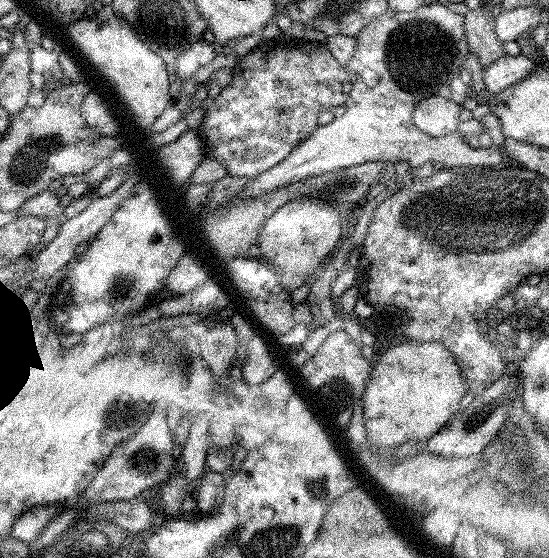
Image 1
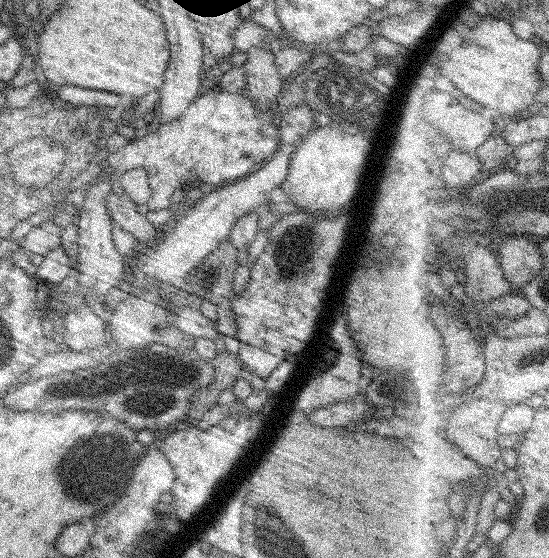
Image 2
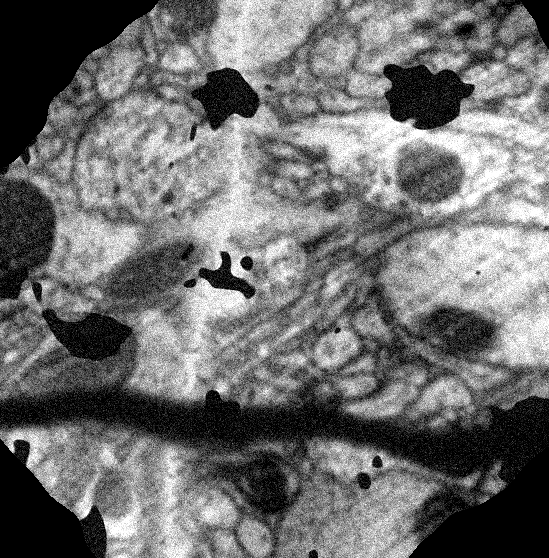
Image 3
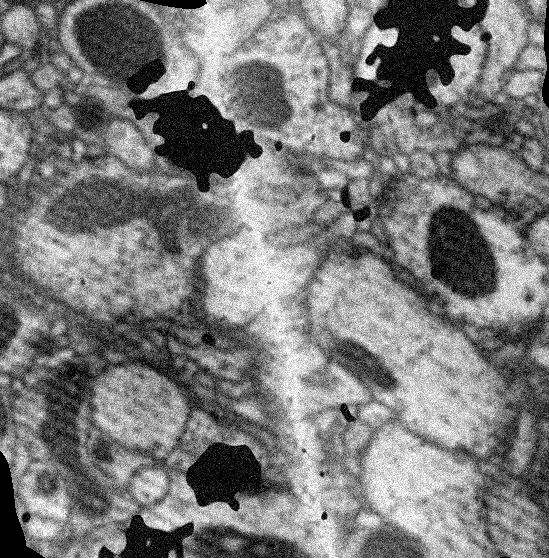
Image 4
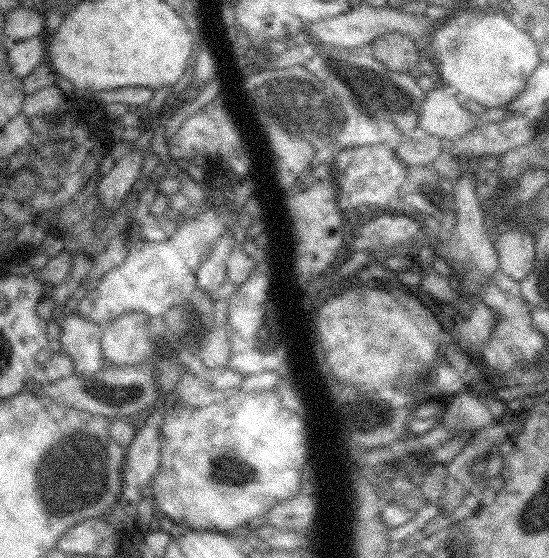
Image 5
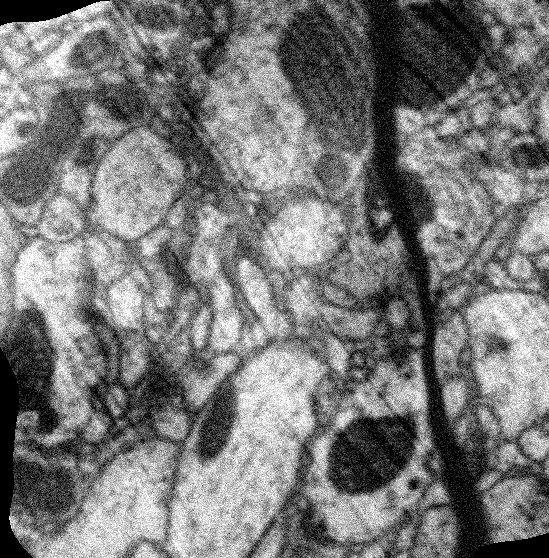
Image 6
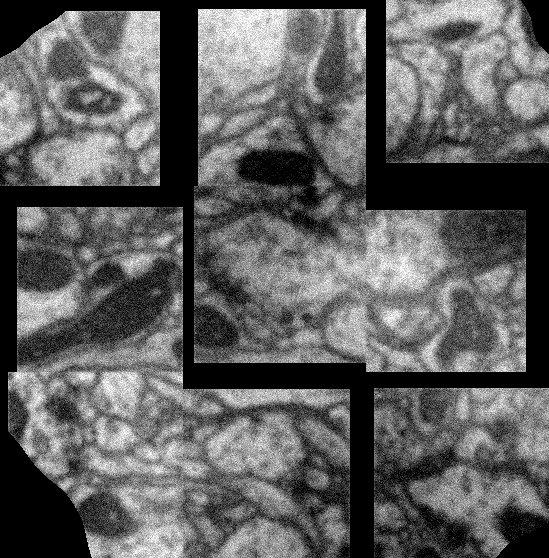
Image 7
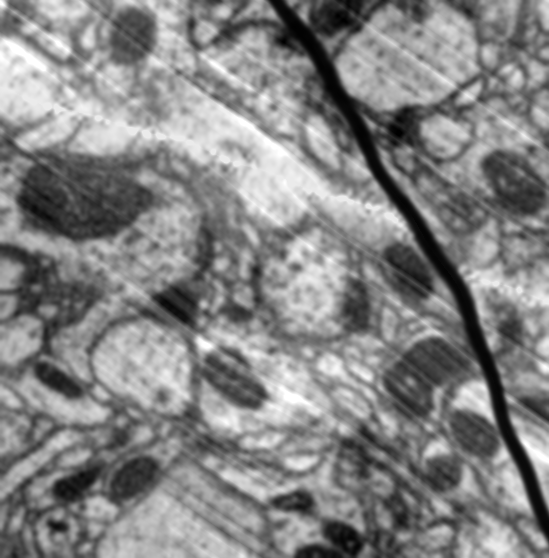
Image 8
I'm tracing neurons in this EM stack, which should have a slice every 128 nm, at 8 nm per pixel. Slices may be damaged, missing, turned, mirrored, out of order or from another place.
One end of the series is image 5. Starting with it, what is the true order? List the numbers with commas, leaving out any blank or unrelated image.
5, 2, 7, 8, 1, 3, 6, 4

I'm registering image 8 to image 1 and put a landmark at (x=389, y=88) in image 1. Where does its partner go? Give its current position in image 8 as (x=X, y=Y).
(x=159, y=65)

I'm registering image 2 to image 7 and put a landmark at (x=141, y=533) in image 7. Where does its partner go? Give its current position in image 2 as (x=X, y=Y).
(x=20, y=150)

